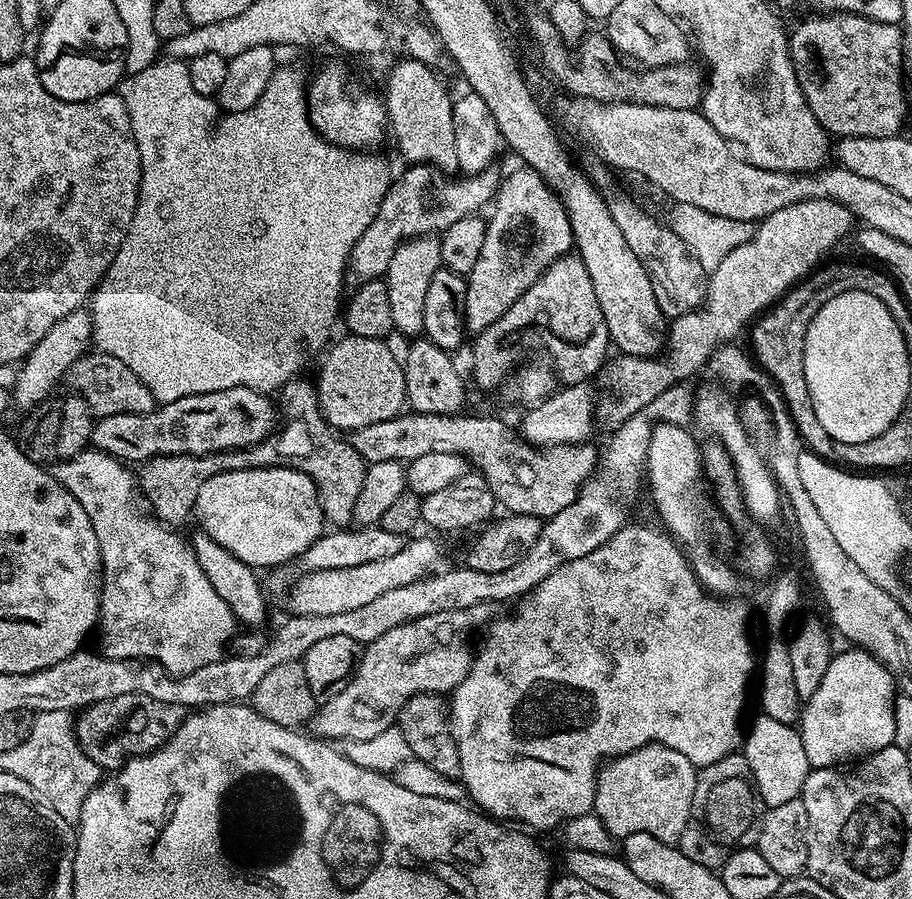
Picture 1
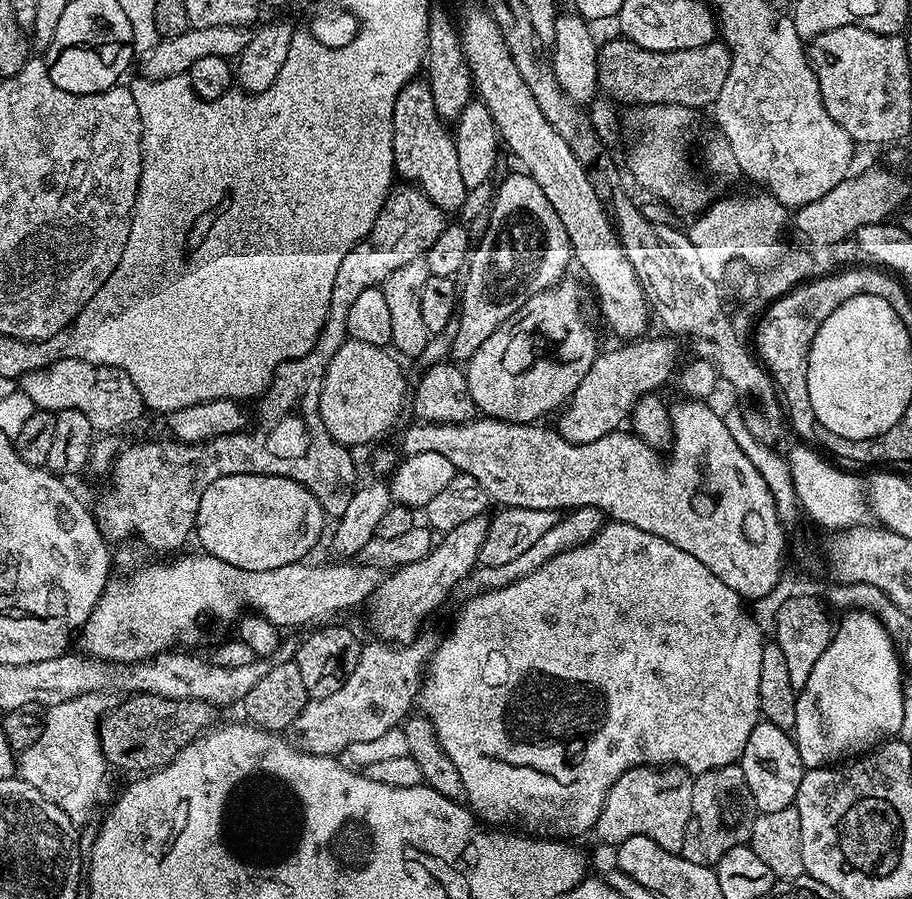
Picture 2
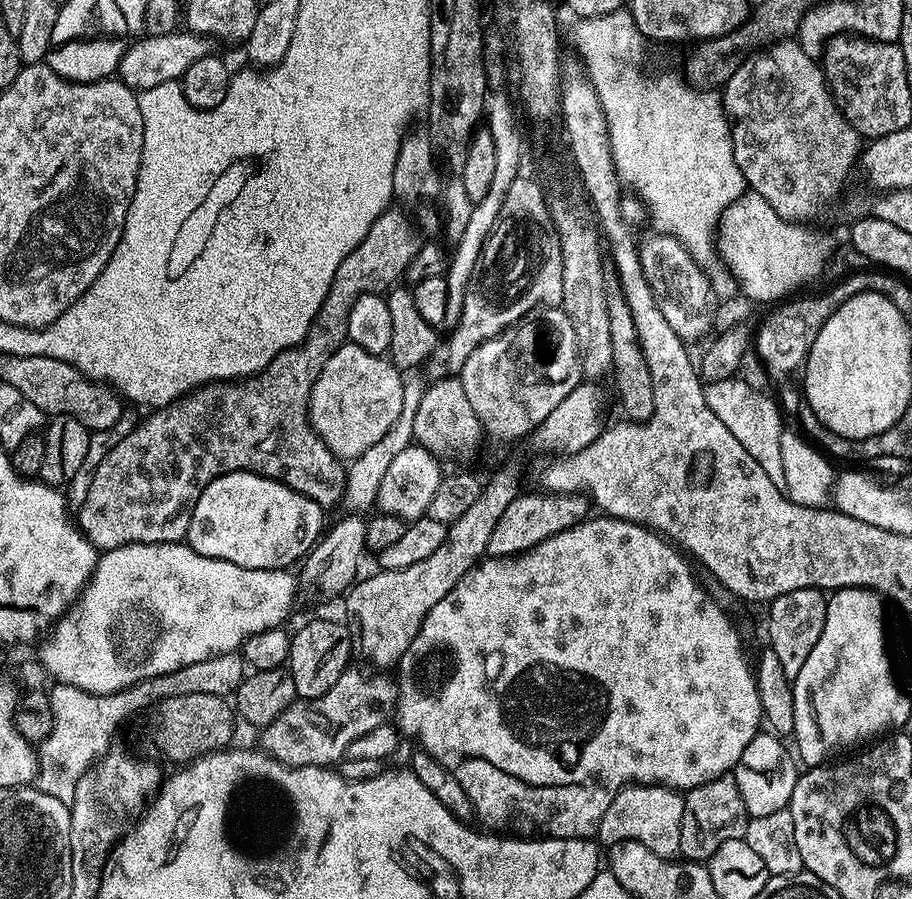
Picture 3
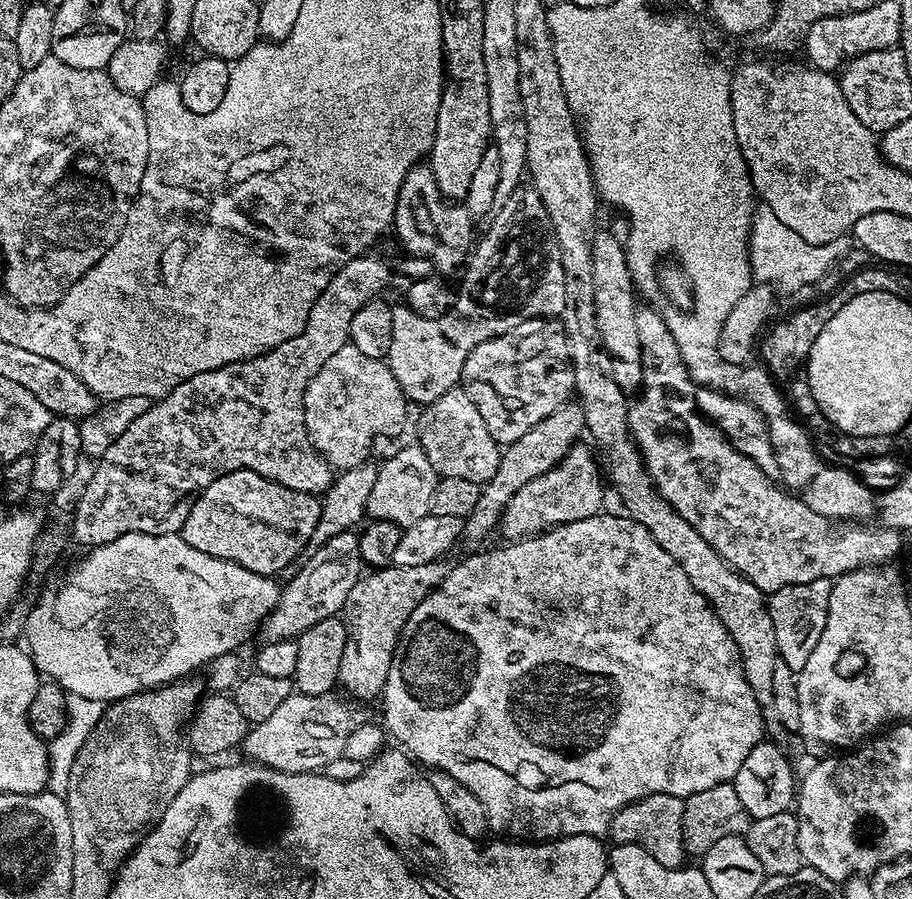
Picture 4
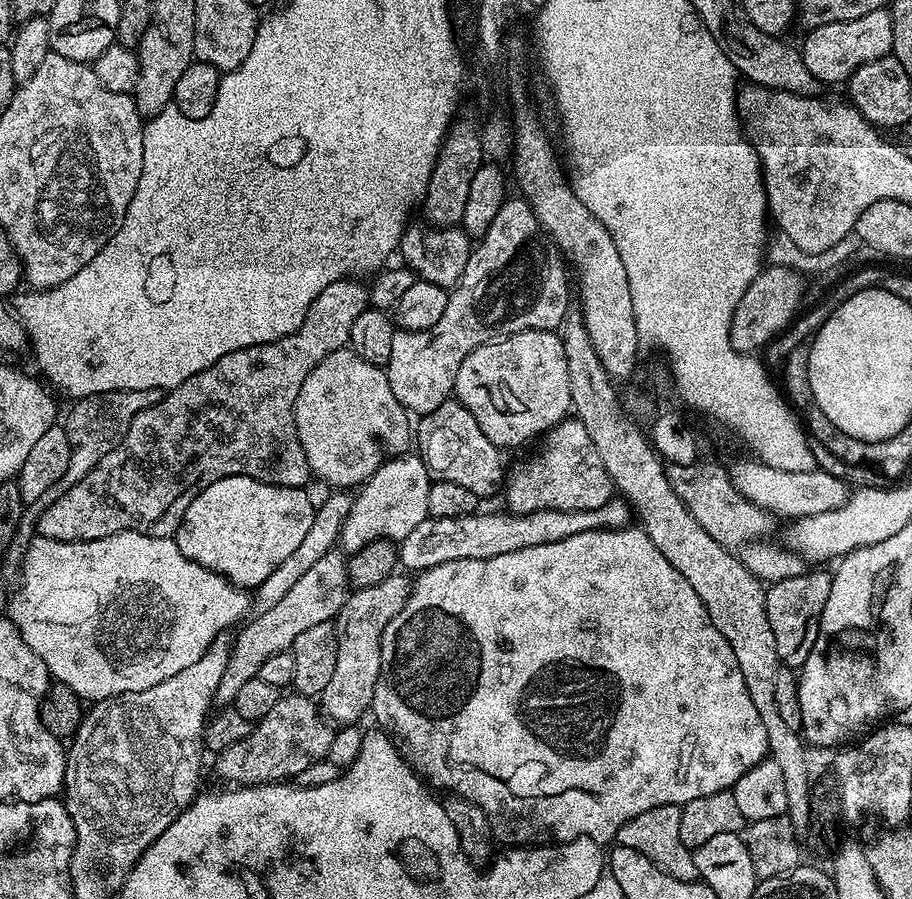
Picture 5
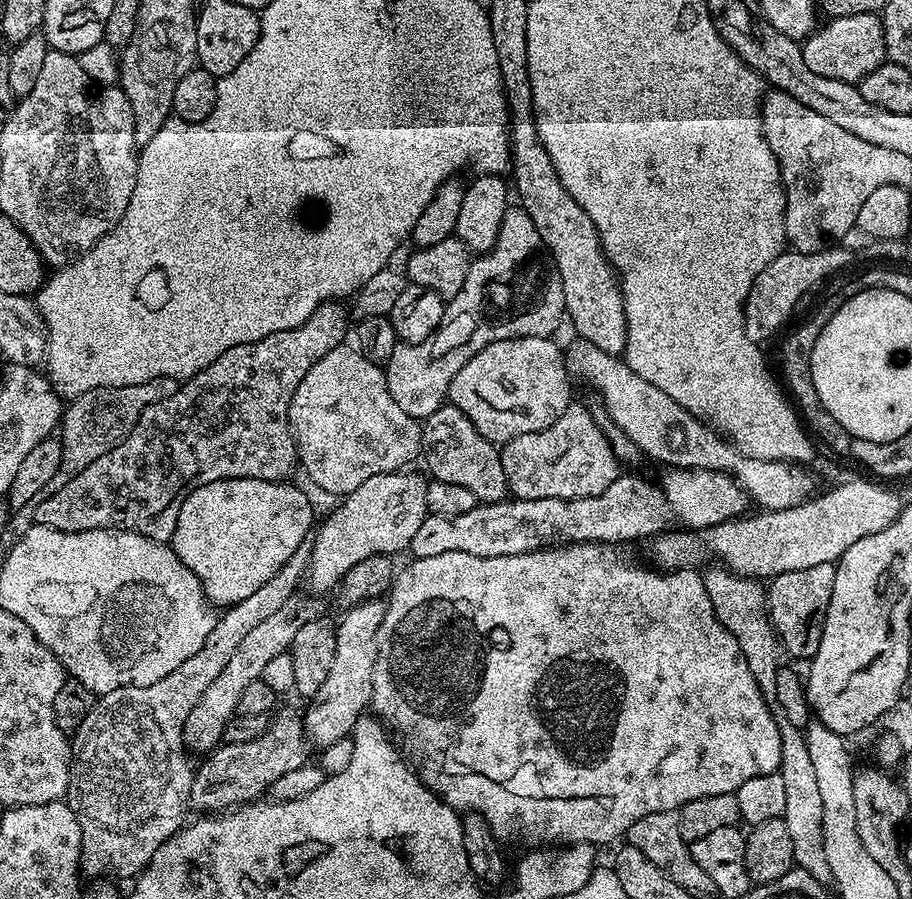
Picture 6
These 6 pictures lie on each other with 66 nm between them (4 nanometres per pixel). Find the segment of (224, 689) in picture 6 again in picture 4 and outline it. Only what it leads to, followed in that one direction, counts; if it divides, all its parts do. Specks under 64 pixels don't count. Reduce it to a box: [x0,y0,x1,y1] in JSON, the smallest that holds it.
[260,531,362,642]

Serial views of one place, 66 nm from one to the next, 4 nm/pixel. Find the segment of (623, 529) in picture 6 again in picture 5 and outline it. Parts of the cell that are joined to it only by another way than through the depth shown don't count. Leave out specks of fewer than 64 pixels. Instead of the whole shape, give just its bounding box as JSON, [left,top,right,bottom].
[398,498,629,574]

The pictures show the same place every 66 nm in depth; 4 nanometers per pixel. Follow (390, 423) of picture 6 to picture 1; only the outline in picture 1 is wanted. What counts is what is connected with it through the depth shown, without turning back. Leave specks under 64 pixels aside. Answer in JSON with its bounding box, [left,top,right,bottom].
[318,334,406,434]

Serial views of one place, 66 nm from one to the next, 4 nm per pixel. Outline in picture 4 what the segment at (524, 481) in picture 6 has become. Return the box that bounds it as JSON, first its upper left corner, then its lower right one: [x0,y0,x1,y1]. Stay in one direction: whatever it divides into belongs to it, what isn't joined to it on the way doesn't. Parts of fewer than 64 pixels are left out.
[498,442,606,542]

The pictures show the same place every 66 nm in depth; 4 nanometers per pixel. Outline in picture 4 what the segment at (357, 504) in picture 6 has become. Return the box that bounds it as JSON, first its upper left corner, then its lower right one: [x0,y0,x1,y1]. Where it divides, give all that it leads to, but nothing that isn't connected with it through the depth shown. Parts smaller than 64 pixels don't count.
[367,446,438,529]

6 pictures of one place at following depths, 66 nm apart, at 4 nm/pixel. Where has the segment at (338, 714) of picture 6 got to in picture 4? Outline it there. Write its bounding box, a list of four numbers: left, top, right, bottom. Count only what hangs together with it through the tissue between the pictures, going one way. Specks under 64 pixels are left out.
[338,560,449,702]

